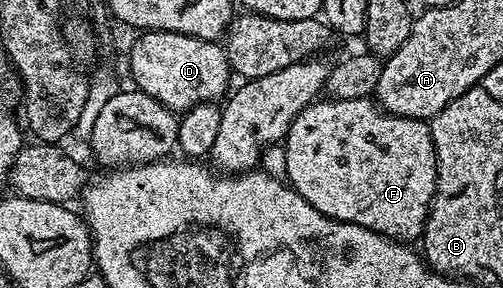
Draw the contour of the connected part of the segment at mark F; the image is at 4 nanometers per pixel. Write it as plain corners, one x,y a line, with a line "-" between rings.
321,98
312,104
308,104
295,118
295,122
289,127
289,133
285,135
283,147
287,154
287,170
285,176
288,183
305,199
319,210
319,214
327,214
336,220
351,222
355,226
363,226
372,232
383,234
389,240
398,242
413,242
420,237
425,230
425,223
429,217
429,207
433,201
433,195
437,189
437,159
435,158
435,146
431,138
431,130
428,123
415,118
403,118
386,114
372,99
363,100
335,100

